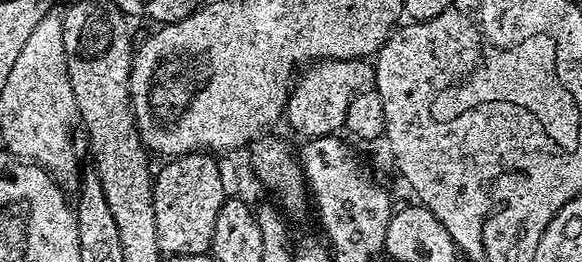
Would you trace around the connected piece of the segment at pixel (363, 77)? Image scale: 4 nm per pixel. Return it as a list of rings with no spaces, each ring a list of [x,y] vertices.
[[[329,59],[324,63],[314,64],[294,80],[289,103],[283,114],[284,120],[286,122],[289,120],[290,127],[301,136],[301,139],[340,134],[345,128],[347,107],[351,107],[351,99],[355,99],[357,93],[370,92],[376,80],[377,70],[374,62],[369,59],[351,61]]]

